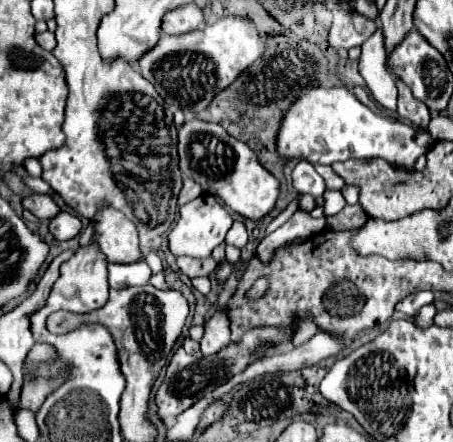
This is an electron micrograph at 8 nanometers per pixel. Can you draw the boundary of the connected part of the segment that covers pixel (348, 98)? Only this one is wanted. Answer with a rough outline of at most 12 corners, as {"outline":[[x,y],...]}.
{"outline":[[345,87],[303,91],[277,131],[283,159],[383,157],[413,171],[433,139]]}

